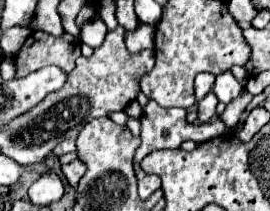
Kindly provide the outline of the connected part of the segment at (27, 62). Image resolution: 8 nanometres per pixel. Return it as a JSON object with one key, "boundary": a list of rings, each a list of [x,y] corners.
{"boundary":[[[33,31],[17,53],[17,77],[25,77],[45,65],[57,65],[71,73],[75,59],[81,55],[81,41],[69,33],[53,37],[43,31]]]}

